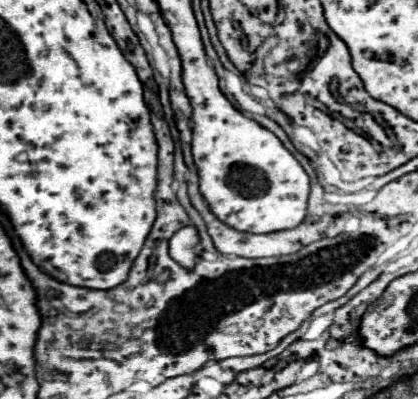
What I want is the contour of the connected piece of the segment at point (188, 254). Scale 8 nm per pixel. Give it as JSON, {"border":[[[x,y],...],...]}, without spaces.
{"border":[[[183,226],[173,234],[169,240],[169,256],[183,268],[193,268],[197,262],[197,252],[195,246],[199,244],[199,232],[195,226]]]}

